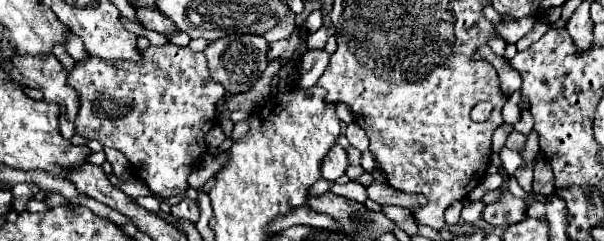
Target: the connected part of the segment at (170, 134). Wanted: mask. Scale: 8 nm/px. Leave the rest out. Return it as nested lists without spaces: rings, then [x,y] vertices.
[[[171,43],[163,47],[149,45],[141,51],[141,57],[145,57],[141,65],[133,65],[133,61],[113,65],[113,61],[101,61],[99,57],[75,61],[75,67],[69,71],[69,87],[77,89],[81,97],[75,133],[87,139],[97,139],[101,145],[125,153],[139,179],[145,181],[155,195],[167,199],[187,189],[187,177],[193,163],[207,151],[203,137],[215,125],[217,103],[225,95],[225,89],[211,79],[205,55],[191,51],[189,47],[177,47]]]

